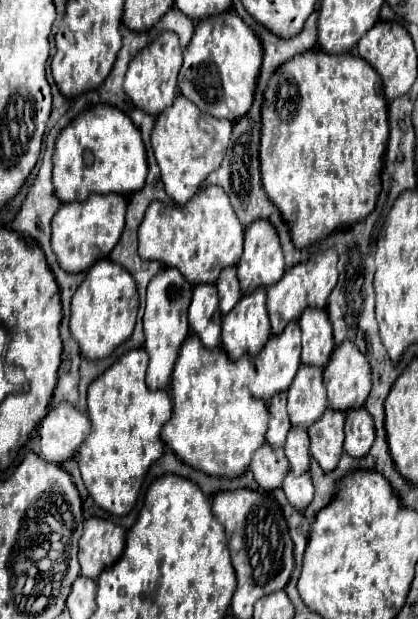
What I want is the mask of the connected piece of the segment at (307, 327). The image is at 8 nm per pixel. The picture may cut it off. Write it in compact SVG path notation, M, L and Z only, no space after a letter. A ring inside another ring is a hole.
M307 308L299 318L299 326L303 332L301 362L323 368L325 362L329 362L329 356L335 348L333 328L331 328L327 310L325 308Z

